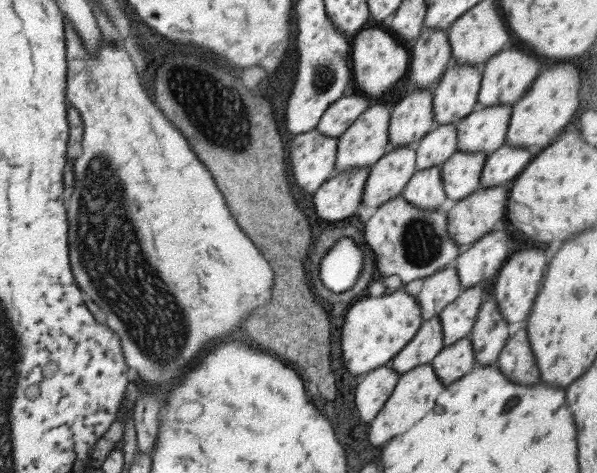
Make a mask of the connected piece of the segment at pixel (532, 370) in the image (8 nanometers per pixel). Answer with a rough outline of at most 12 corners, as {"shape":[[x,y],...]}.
{"shape":[[525,328],[507,337],[496,367],[515,384],[535,384]]}

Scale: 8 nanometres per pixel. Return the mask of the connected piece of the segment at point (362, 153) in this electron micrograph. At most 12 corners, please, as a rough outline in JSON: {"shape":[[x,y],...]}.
{"shape":[[372,101],[337,137],[335,172],[393,149],[389,108]]}

